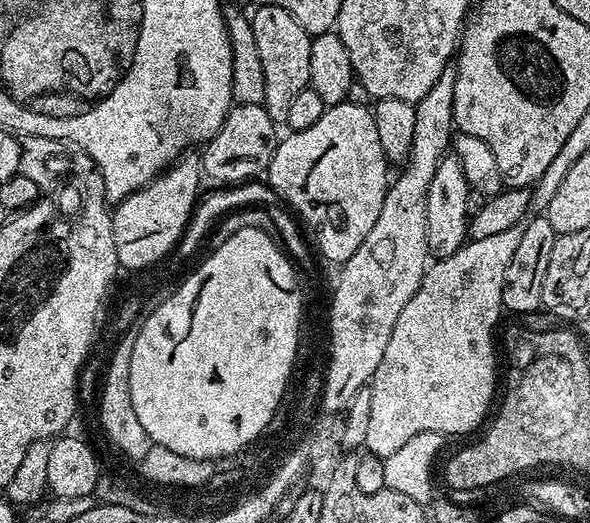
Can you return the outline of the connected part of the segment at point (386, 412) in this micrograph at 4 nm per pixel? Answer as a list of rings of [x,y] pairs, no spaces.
[[[518,225],[514,228],[506,228],[506,232],[486,236],[483,240],[469,240],[462,248],[458,248],[458,252],[437,257],[425,270],[422,284],[418,284],[418,292],[414,292],[414,296],[410,296],[410,304],[406,304],[406,308],[402,308],[402,313],[394,323],[394,332],[390,332],[390,341],[386,344],[386,352],[382,352],[382,360],[378,363],[378,368],[367,387],[370,392],[370,425],[366,431],[366,440],[363,445],[363,449],[367,453],[376,454],[379,458],[386,459],[394,452],[398,452],[398,448],[402,448],[402,444],[406,444],[406,440],[410,440],[410,436],[418,436],[418,432],[438,432],[445,436],[451,436],[451,434],[468,434],[471,430],[476,429],[479,431],[485,425],[486,419],[493,409],[494,399],[498,394],[498,386],[496,390],[496,350],[492,347],[492,333],[495,332],[496,321],[499,320],[500,314],[502,315],[504,310],[502,284],[506,280],[506,268],[510,268],[510,260],[518,249],[523,231],[523,225]]]

